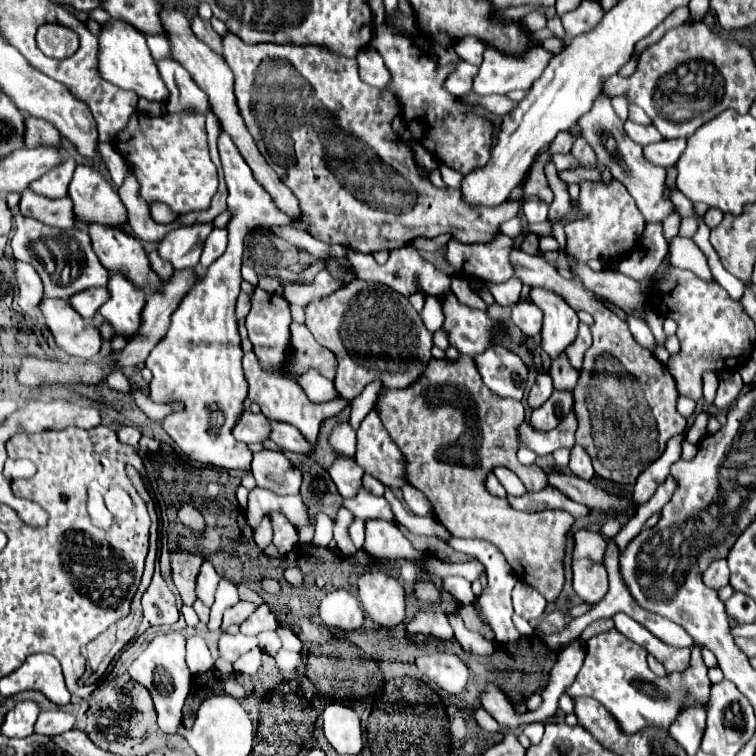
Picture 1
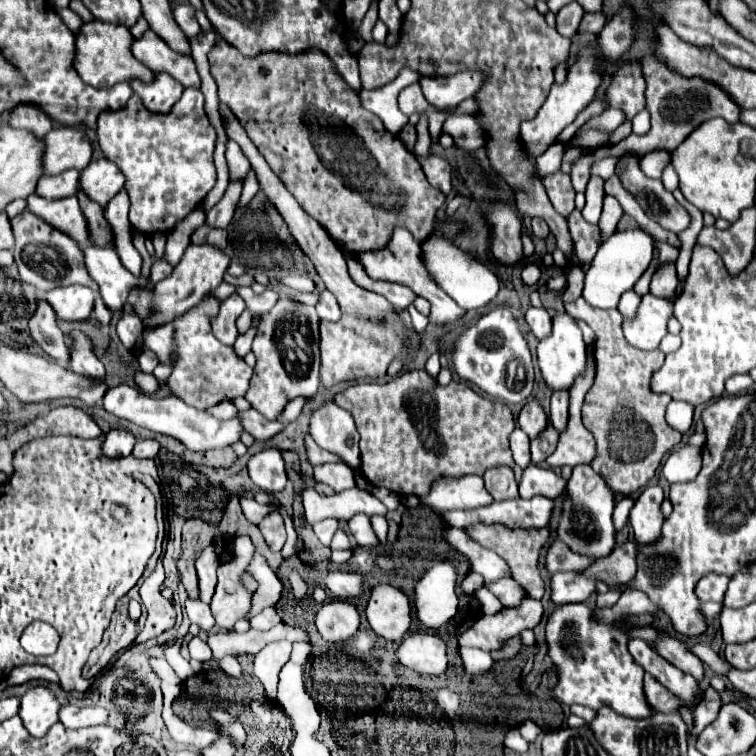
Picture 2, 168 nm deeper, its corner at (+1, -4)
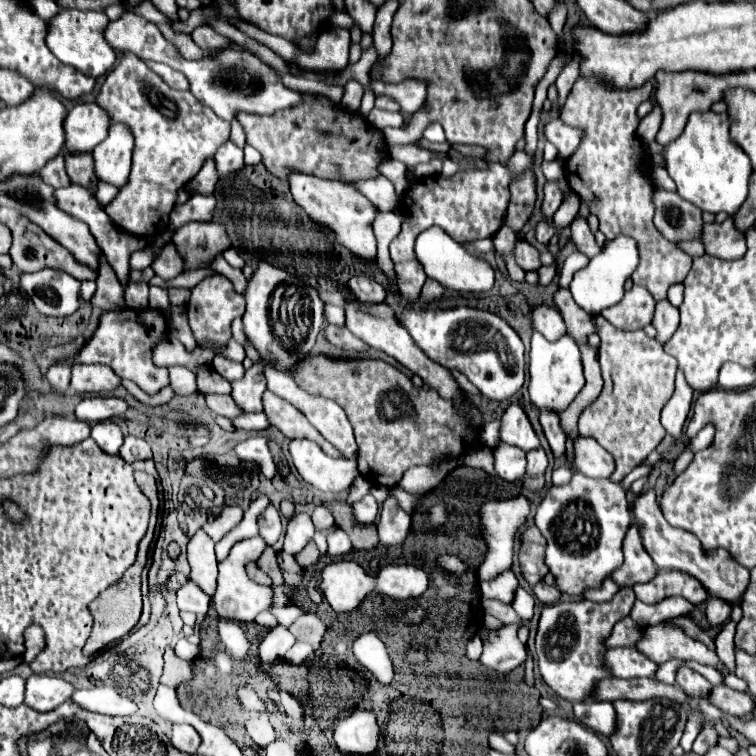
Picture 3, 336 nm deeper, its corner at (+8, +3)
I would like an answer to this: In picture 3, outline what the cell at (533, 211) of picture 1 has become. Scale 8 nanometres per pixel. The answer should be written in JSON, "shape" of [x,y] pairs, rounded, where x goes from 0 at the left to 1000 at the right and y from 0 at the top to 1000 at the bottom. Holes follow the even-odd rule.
{"shape":[[[714,291],[712,296],[709,296],[709,317],[714,320],[714,323],[725,323],[725,317],[733,312],[733,302],[728,299],[728,294],[725,291]]]}

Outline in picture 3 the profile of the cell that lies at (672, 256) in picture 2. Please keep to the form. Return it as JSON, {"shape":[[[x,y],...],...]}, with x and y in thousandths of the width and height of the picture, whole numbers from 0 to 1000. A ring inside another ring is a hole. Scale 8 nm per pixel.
{"shape":[[[765,103],[754,119],[741,156],[754,167],[772,169],[772,185],[765,198],[746,214],[746,228],[754,249],[767,262],[780,267],[780,280],[791,283],[794,304],[807,317],[817,307],[839,312],[847,328],[847,352],[839,360],[839,376],[854,378],[865,397],[881,394],[884,378],[902,373],[915,352],[915,341],[886,323],[865,299],[862,286],[862,238],[857,230],[854,201],[841,180],[841,143],[857,132],[862,111],[852,108],[844,116],[804,116],[788,103]]]}

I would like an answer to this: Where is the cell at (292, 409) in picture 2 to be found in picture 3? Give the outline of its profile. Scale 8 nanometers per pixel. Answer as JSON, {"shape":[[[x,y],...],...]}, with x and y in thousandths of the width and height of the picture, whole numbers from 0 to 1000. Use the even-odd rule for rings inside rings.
{"shape":[[[349,545],[344,548],[323,548],[323,550],[315,550],[310,556],[310,563],[312,566],[323,566],[323,569],[349,569],[354,566],[354,553]]]}

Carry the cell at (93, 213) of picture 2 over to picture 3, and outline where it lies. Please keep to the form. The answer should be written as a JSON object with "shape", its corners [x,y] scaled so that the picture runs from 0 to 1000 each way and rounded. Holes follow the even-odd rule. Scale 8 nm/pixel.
{"shape":[[[106,204],[106,206],[87,206],[87,228],[93,233],[95,243],[103,243],[114,249],[119,257],[127,254],[127,233],[122,222],[122,206],[119,204]]]}

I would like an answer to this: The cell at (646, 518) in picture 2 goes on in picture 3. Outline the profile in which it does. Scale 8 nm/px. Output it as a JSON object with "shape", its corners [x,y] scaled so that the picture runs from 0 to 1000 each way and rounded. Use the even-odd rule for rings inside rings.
{"shape":[[[857,646],[852,648],[836,667],[836,680],[839,680],[839,693],[844,696],[847,712],[849,712],[849,722],[852,728],[860,733],[860,738],[865,741],[865,746],[873,754],[899,754],[899,757],[910,757],[913,762],[923,765],[939,786],[955,788],[963,796],[974,796],[981,786],[984,778],[989,775],[989,765],[992,757],[987,751],[981,751],[976,743],[971,743],[966,738],[966,733],[960,730],[939,730],[934,733],[926,725],[926,717],[921,714],[921,709],[913,709],[913,704],[902,701],[902,698],[892,698],[881,690],[870,659],[868,659],[868,648]]]}

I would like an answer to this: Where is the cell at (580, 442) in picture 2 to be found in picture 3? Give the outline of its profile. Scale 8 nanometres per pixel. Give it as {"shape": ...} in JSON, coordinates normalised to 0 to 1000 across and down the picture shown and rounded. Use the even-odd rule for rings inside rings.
{"shape":[[[762,577],[759,593],[757,593],[757,603],[759,603],[759,606],[751,606],[751,603],[746,601],[746,614],[749,614],[749,619],[754,619],[757,624],[767,624],[767,627],[772,627],[772,630],[778,630],[778,632],[804,632],[804,630],[810,627],[810,619],[812,619],[810,603],[807,603],[786,579]]]}

